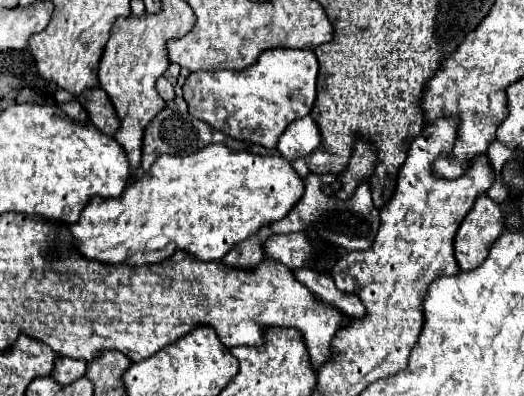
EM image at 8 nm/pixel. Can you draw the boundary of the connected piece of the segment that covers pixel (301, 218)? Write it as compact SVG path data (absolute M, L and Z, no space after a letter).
M311 173L305 179L305 195L301 197L301 203L297 203L297 207L293 207L293 211L289 211L289 215L285 219L273 223L271 231L275 231L275 233L297 233L297 231L303 231L305 227L313 227L315 231L319 231L321 239L325 239L333 245L339 245L345 251L367 251L367 249L371 249L373 239L377 235L377 229L379 229L379 211L373 207L369 185L361 183L361 187L357 187L357 191L353 193L351 199L341 201L337 197L323 193L327 183L333 183L331 175L319 177L319 175Z

